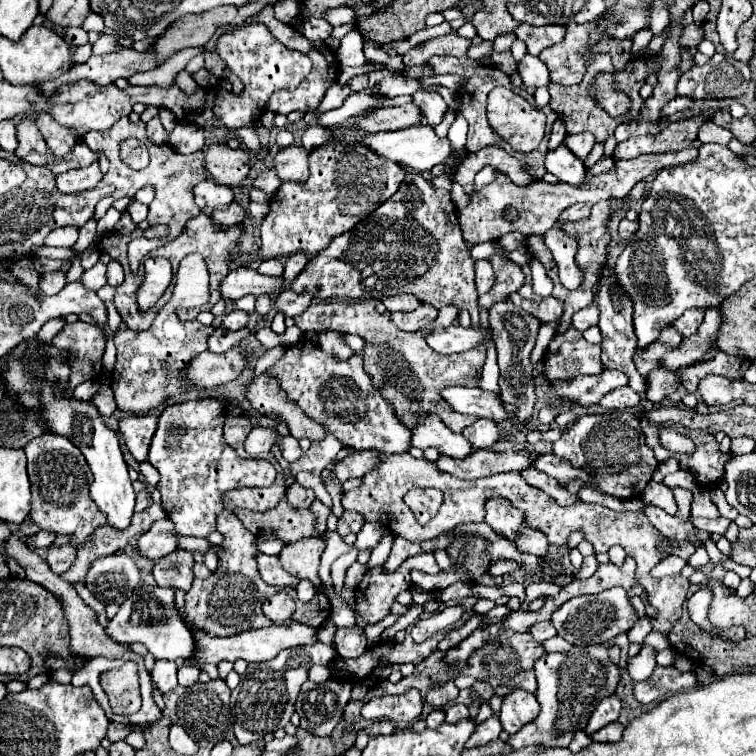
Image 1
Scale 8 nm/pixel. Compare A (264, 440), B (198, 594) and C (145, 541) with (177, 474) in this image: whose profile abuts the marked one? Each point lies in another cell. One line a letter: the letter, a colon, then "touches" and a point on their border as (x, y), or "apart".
A: touches (256, 457)
B: touches (215, 519)
C: touches (173, 524)

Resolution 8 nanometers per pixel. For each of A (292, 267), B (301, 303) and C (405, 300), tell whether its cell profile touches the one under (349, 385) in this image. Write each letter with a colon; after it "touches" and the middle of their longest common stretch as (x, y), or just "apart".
A: apart
B: apart
C: apart

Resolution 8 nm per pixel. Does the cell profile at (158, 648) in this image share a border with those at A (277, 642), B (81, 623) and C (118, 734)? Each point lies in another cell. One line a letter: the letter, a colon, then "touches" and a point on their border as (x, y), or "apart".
A: touches (185, 623)
B: touches (112, 638)
C: apart

